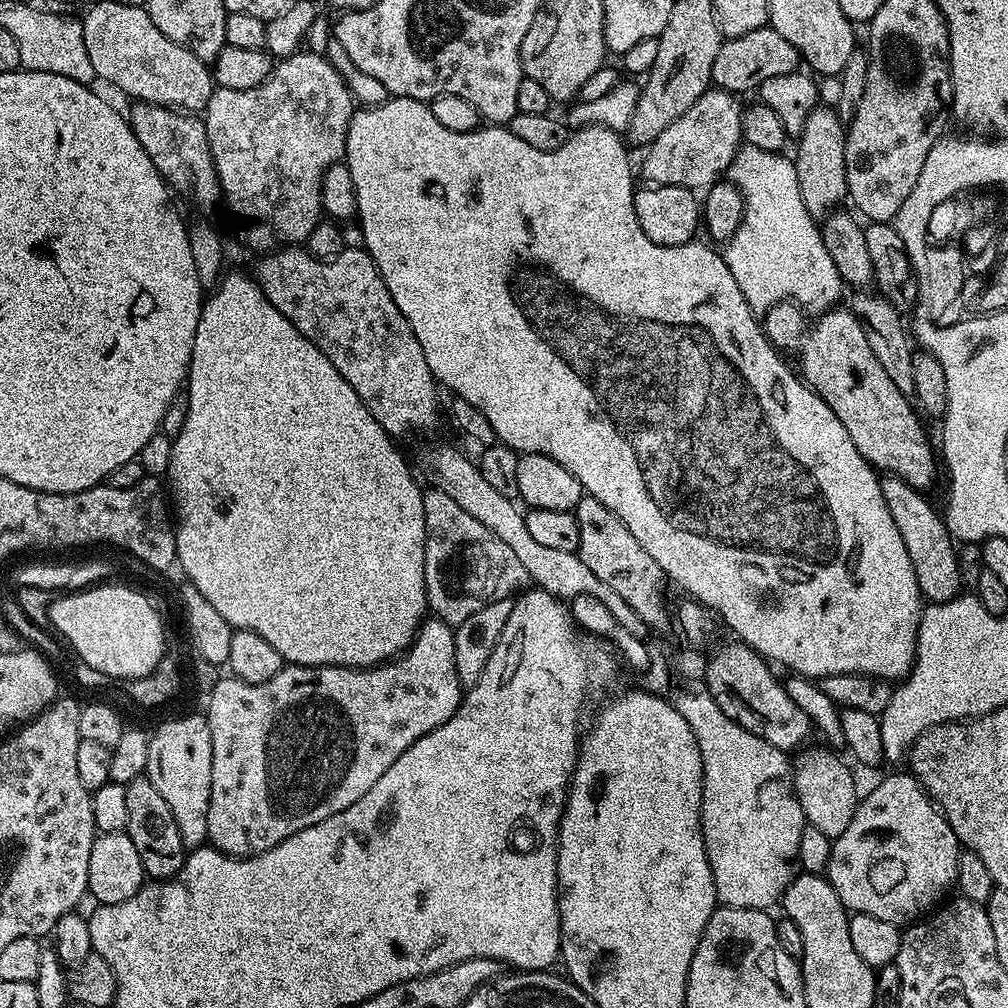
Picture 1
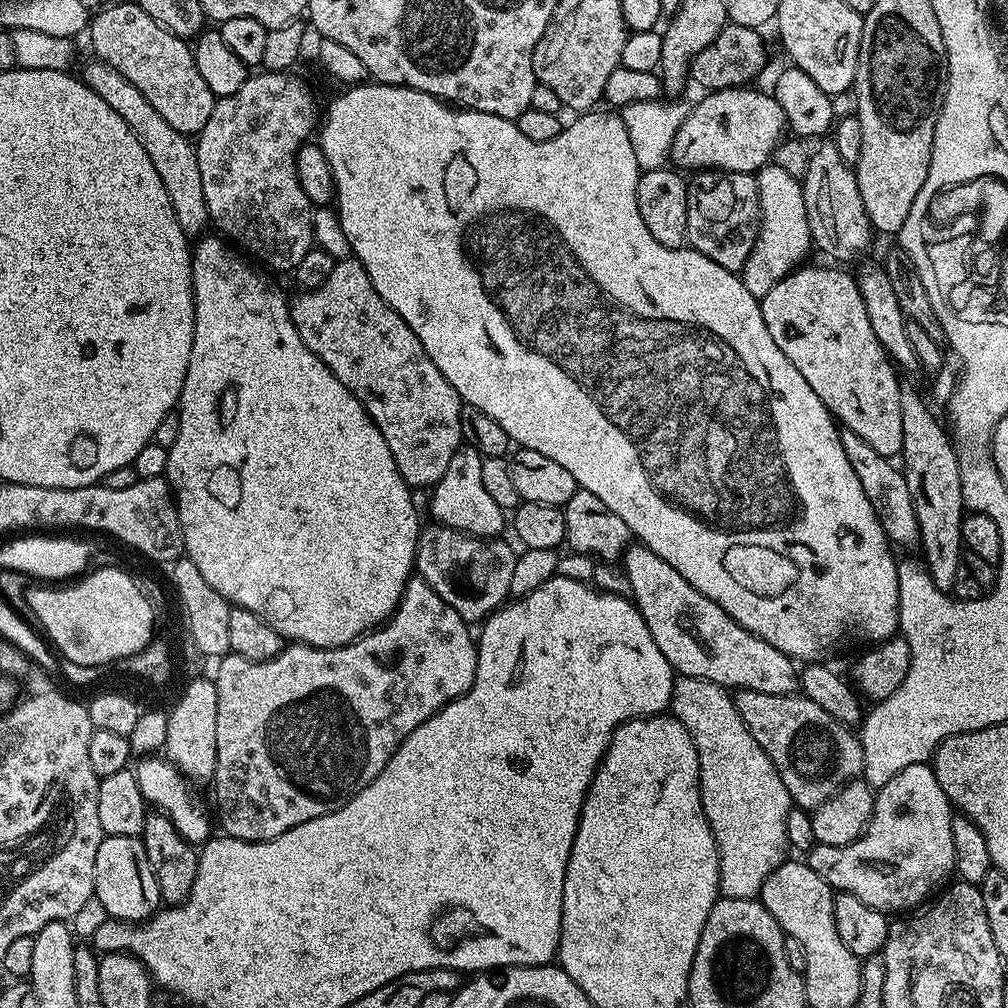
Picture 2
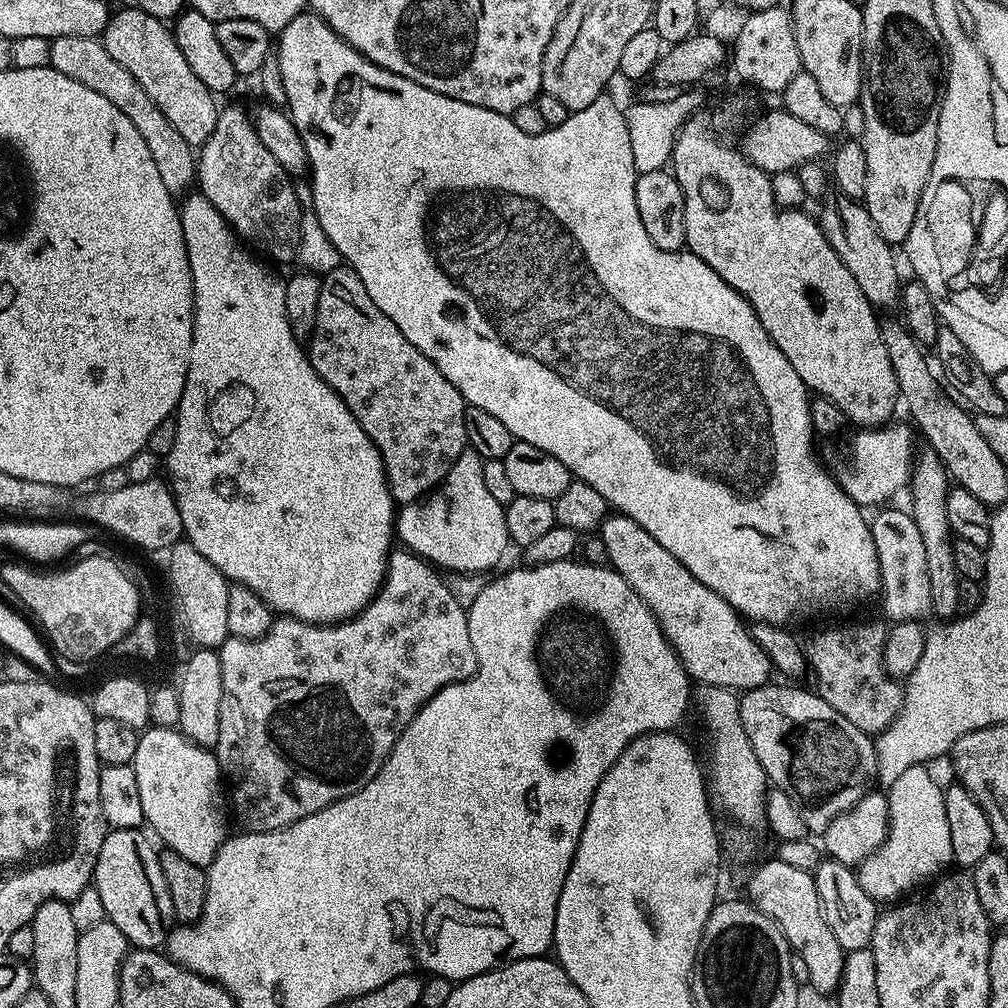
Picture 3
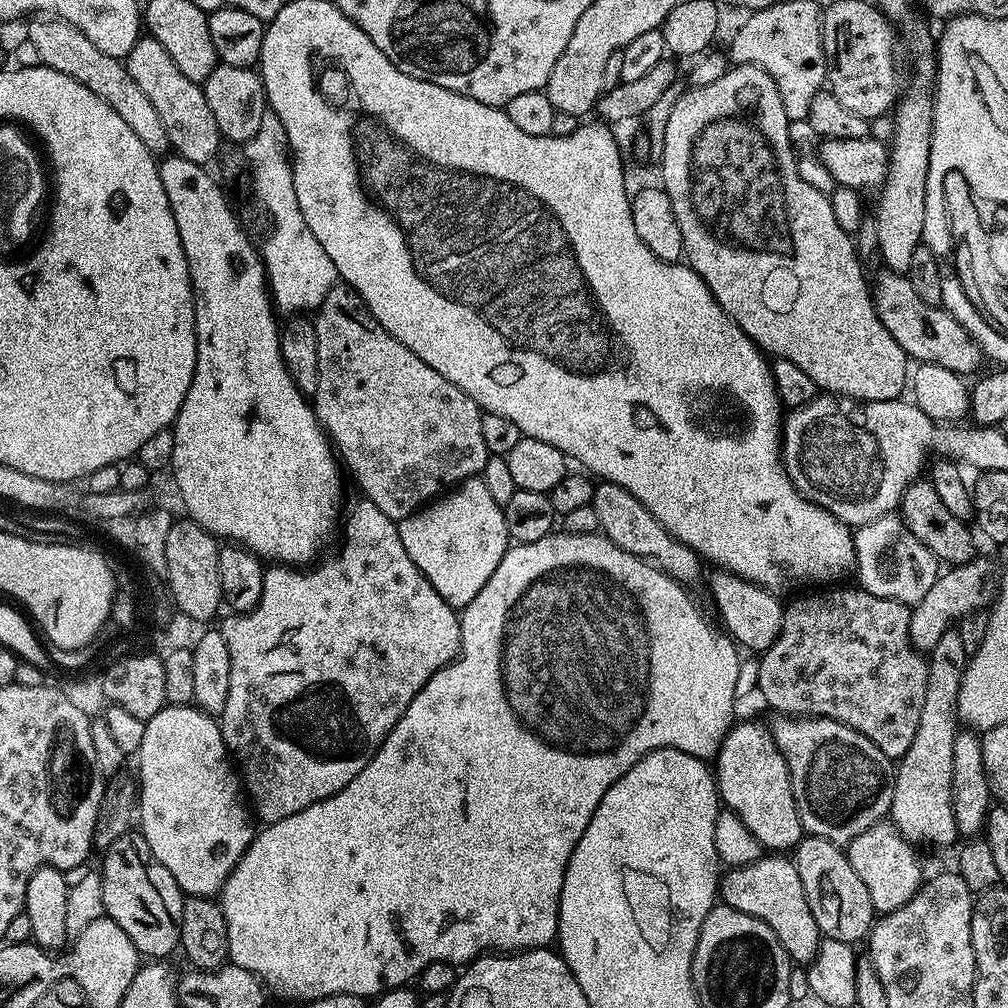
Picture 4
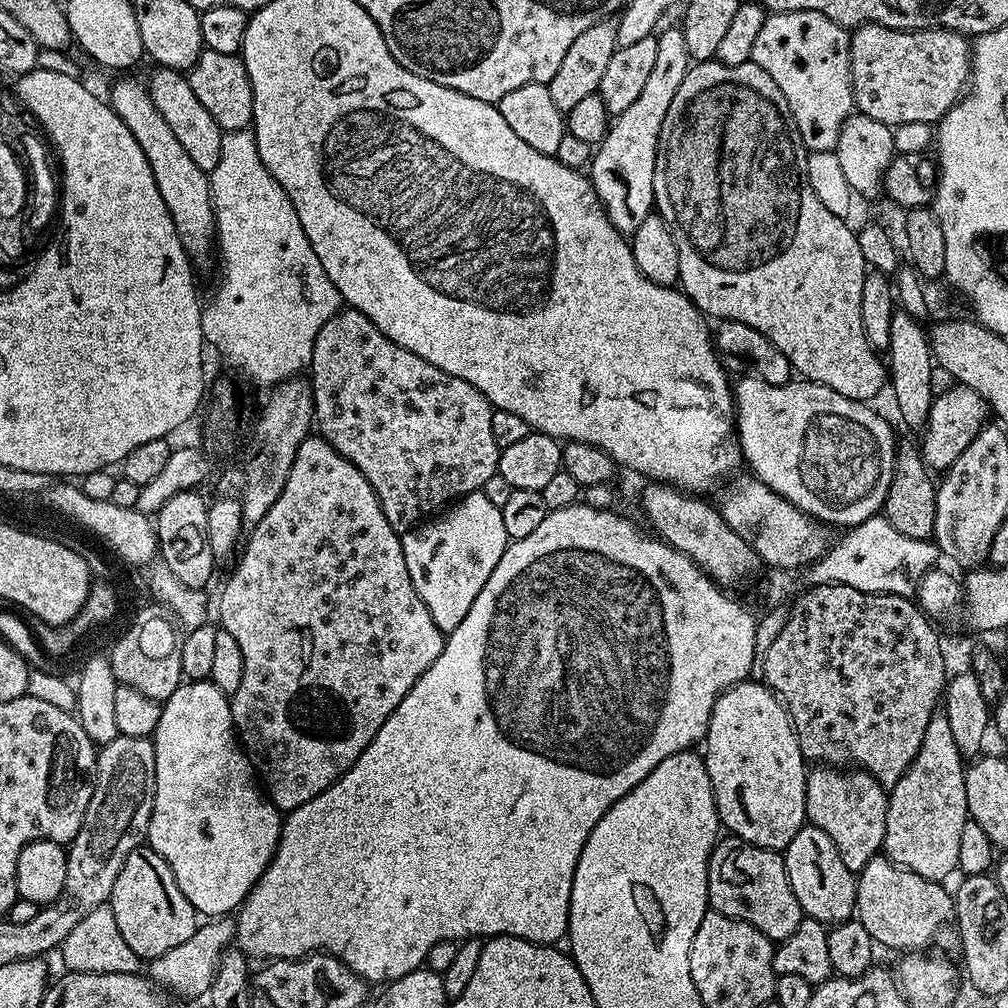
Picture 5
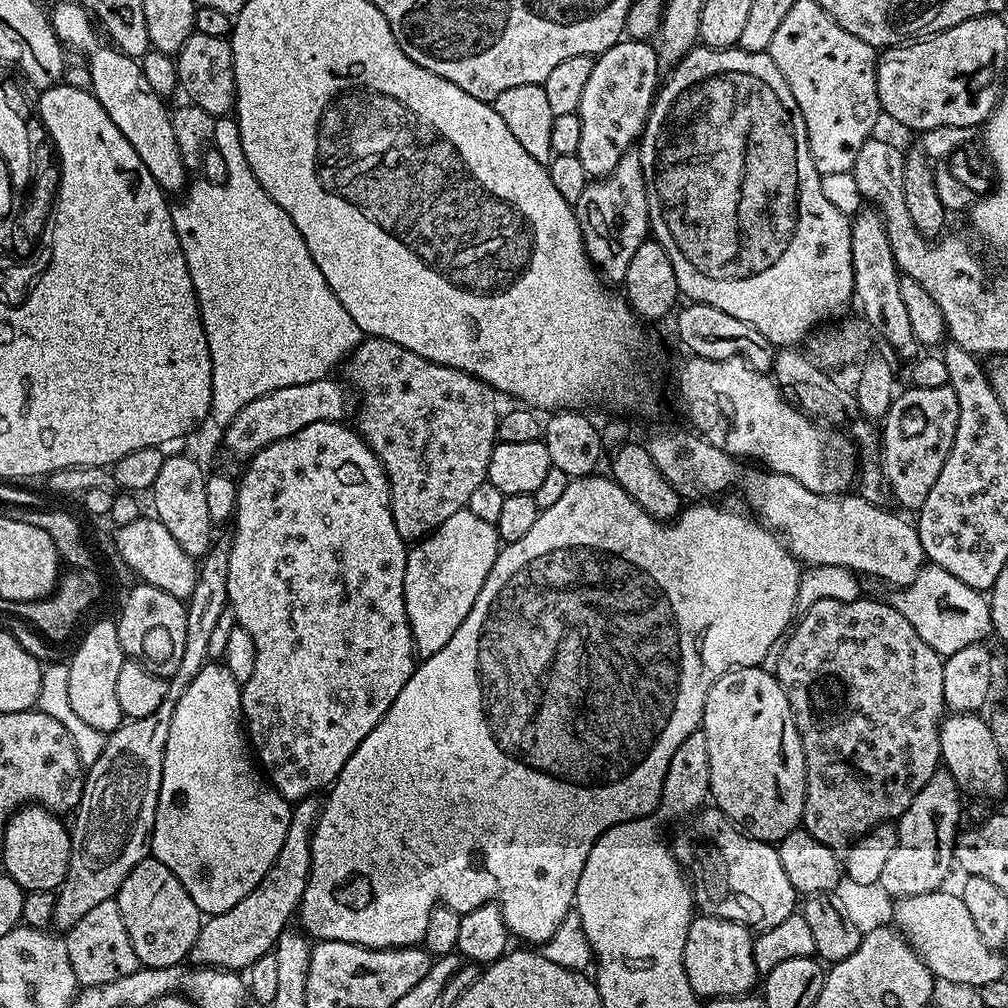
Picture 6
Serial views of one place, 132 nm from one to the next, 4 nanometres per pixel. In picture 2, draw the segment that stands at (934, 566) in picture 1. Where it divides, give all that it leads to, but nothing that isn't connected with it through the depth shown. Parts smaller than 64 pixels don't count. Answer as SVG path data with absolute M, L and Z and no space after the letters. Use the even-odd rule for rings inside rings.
M844 428L840 441L846 450L846 458L850 458L850 466L854 466L858 482L862 482L862 490L866 490L866 498L870 498L876 517L880 519L880 525L884 527L889 541L896 546L901 544L904 548L917 547L920 544L920 526L914 508L914 498L910 494L910 486L903 471L897 465L895 468L892 465L895 463L889 457L878 454L878 450L870 446L870 442L858 438L854 430Z

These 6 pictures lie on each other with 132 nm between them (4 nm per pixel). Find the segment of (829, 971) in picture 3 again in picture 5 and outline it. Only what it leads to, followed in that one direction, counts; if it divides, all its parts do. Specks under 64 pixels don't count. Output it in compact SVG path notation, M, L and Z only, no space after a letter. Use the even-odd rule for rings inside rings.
M739 838L721 839L712 850L708 863L708 902L713 912L721 912L735 920L754 926L767 940L779 942L790 938L804 921L805 914L800 908L798 898L794 898L794 890L790 890L790 882L786 878L786 866L783 855L771 848L760 848L756 844L747 844Z

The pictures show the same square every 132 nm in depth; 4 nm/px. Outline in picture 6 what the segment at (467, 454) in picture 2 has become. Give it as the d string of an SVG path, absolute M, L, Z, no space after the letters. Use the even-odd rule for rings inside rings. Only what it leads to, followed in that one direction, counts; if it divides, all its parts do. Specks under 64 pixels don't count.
M466 507L458 514L450 514L442 526L408 548L404 601L417 657L438 654L454 638L454 630L466 622L466 614L470 614L474 598L478 598L478 590L482 590L501 547L496 526Z

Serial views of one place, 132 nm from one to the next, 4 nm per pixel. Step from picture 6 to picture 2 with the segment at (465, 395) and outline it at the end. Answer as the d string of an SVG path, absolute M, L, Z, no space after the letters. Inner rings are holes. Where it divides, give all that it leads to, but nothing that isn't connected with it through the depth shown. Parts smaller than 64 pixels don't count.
M355 258L336 262L333 270L323 281L317 292L304 292L290 300L292 325L298 330L302 342L362 402L362 406L370 414L370 418L382 430L382 438L386 438L386 446L390 446L390 454L394 454L396 468L402 478L413 489L427 489L446 474L446 466L450 466L450 458L462 447L460 435L460 409L462 401L459 394L446 382L442 370L434 366L430 354L418 342L414 330L406 326L400 315L384 301L374 290L374 282L370 282L370 274Z

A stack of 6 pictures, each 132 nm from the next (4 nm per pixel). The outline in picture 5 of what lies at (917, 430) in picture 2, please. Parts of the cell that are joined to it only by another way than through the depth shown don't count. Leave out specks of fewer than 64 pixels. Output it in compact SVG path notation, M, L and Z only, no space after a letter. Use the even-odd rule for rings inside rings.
M947 715L932 716L930 726L926 726L926 735L922 738L922 746L918 746L918 754L914 762L910 762L906 774L902 774L900 781L888 792L883 855L893 860L898 866L927 880L944 882L947 881L946 878L951 872L957 871L956 863L958 862L958 846L962 842L962 826L970 818L966 806L965 767L966 758L958 750L958 742L954 742L954 734L950 731Z

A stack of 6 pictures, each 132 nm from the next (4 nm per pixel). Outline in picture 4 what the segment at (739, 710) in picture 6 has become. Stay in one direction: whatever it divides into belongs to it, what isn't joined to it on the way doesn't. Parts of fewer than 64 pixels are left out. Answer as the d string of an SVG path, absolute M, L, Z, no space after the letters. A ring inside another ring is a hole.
M733 723L720 753L714 757L714 775L723 807L734 812L765 849L792 850L804 839L806 833L794 802L790 770L767 723Z

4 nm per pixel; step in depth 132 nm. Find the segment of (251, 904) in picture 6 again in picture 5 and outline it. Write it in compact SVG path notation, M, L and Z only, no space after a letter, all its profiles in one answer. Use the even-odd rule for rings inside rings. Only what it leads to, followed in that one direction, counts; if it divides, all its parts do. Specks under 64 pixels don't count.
M212 918L201 923L186 942L174 946L174 950L166 950L166 954L157 956L151 961L150 976L161 989L167 990L173 997L200 996L203 997L212 986L212 979L220 965L220 959L226 949L235 941L236 921L232 918Z

